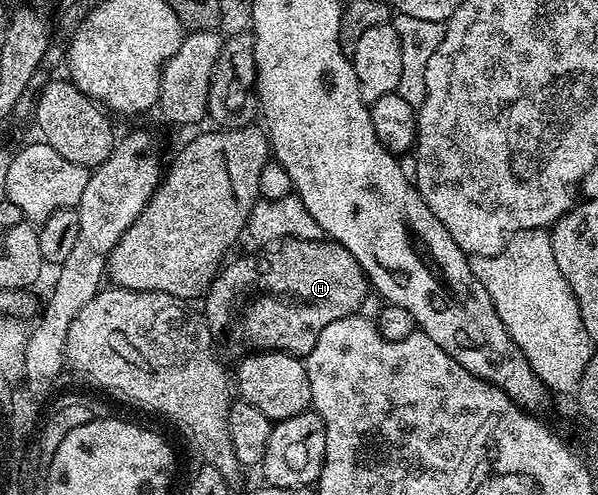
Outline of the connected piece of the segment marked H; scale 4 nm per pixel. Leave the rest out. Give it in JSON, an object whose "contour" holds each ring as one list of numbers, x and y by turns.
{"contour":[[283,239,276,249,267,249,260,257,239,257,232,265,224,264,218,270,217,276,211,283,211,288,205,294,207,300,207,329,210,340,213,342,216,350,228,353,235,359,242,358,244,355,254,354,256,351,274,351,277,353,290,353,294,355,306,355,317,343,317,339,321,335,321,331,325,331,325,327,329,327,329,323,333,323,342,317,352,316,356,312,355,309,363,301,363,296,369,293,369,282,365,276,364,269,359,265,357,259,353,257,351,252,339,244,338,241,332,239,316,239,314,241,304,241,302,239]]}

